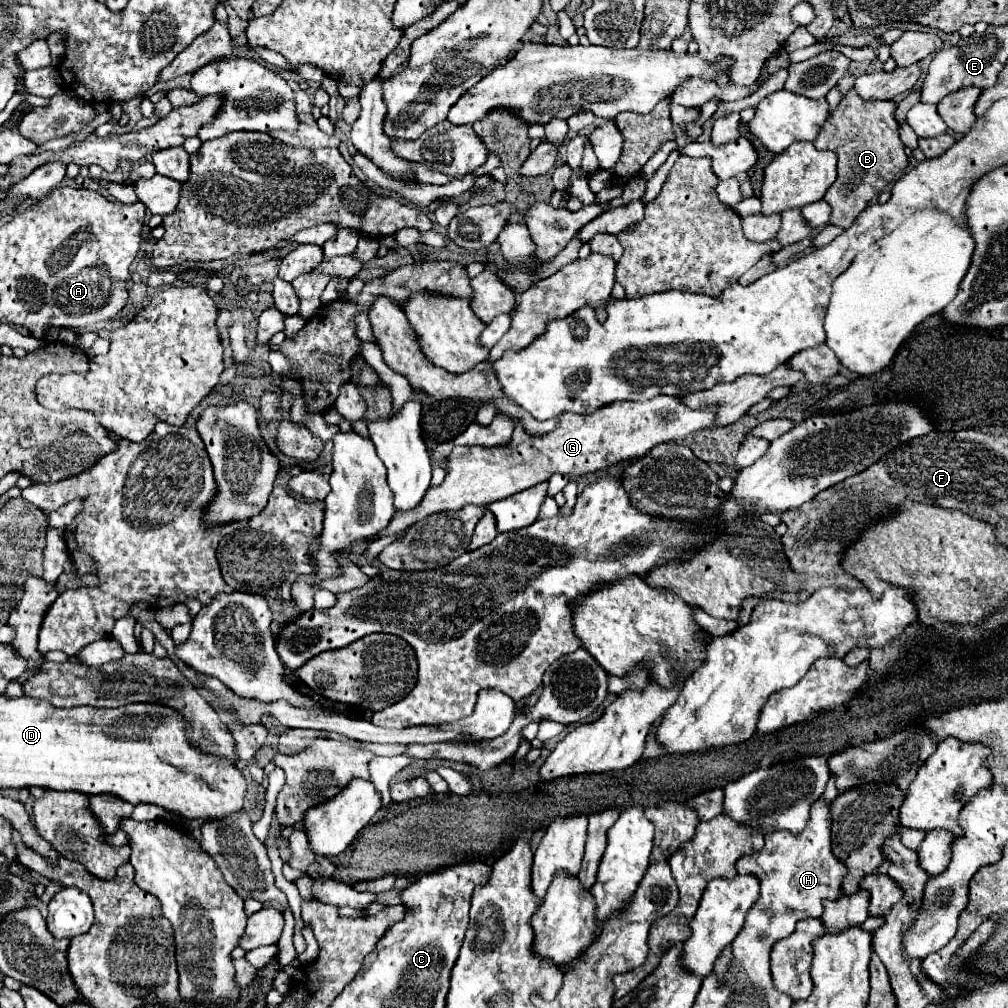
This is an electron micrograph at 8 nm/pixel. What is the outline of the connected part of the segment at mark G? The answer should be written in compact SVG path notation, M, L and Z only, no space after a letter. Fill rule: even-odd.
M660 395L646 403L620 401L608 407L598 407L592 415L576 415L572 411L566 411L564 415L558 415L556 429L548 435L528 435L528 431L524 431L524 425L518 423L514 427L510 443L506 445L454 447L450 457L446 459L448 473L442 485L430 487L420 501L420 507L404 511L404 515L394 515L388 527L380 533L380 537L402 533L410 525L432 513L442 513L450 509L456 511L464 505L486 507L498 499L506 499L518 491L548 481L554 473L588 475L600 469L608 469L616 463L638 459L658 443L684 439L690 433L714 427L718 409L720 405L688 409L682 397Z

